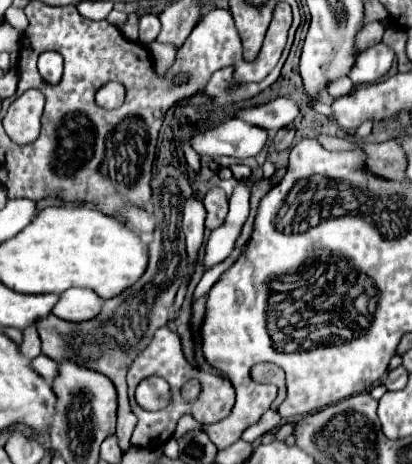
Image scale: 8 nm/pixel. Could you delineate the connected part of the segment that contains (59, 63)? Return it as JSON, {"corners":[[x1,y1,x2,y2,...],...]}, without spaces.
{"corners":[[41,53,39,73,49,85,57,85,63,75,63,57,59,53]]}

